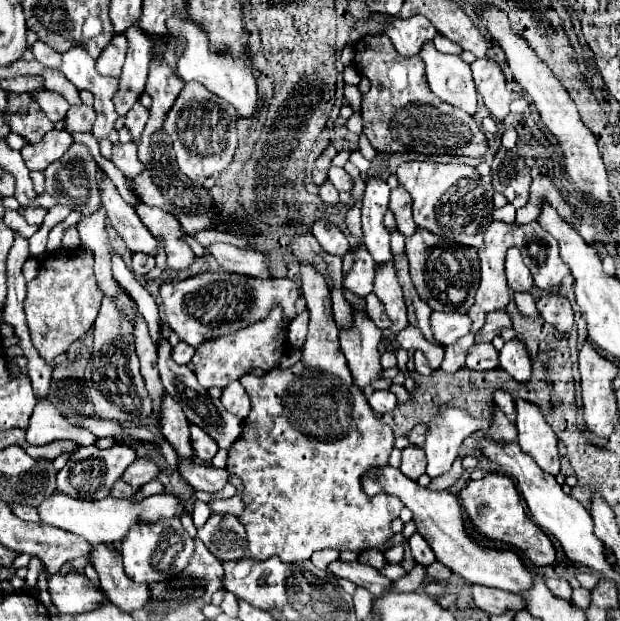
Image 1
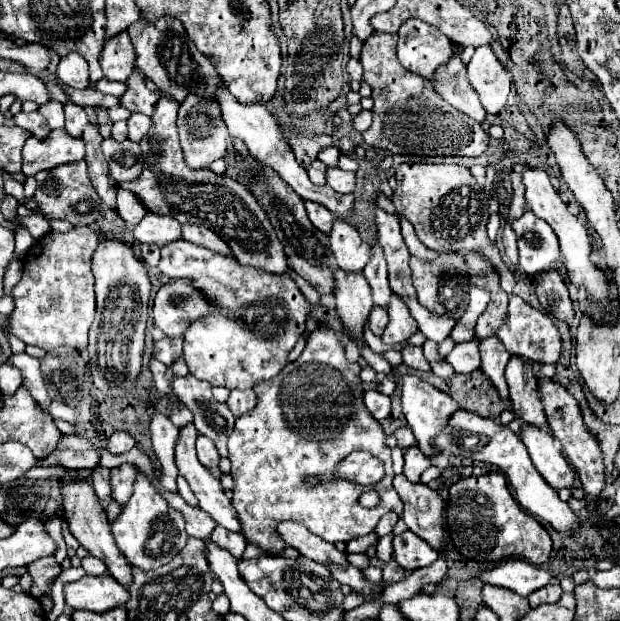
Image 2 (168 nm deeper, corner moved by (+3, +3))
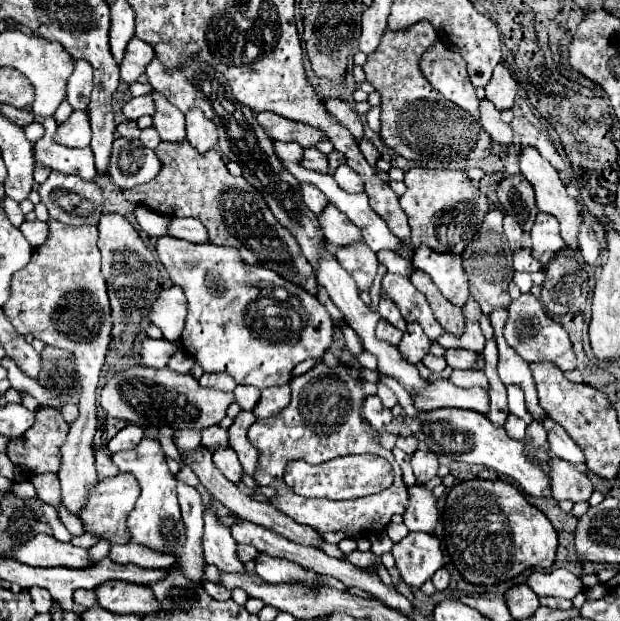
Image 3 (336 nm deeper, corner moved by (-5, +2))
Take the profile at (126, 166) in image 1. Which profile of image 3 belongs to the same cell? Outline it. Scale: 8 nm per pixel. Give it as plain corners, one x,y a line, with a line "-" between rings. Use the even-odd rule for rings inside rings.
125,137
115,139
109,161
109,177
119,189
149,183
159,169
161,163
155,151
143,147
139,141
129,141

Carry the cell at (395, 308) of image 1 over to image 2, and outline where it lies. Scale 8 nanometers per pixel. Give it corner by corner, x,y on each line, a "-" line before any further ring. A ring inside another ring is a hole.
391,294
391,302
387,310
389,322
381,336
382,341
389,346
405,343
405,340
417,330
415,320
411,318
407,306
403,306
403,300
397,294

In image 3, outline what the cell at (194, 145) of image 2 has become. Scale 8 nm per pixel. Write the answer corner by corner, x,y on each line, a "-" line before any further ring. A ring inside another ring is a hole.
191,109
185,115
185,119
187,119
187,141
197,151
209,151
217,145
217,127
203,115
203,111

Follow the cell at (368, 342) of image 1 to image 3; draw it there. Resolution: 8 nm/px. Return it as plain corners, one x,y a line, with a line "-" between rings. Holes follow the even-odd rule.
355,243
351,247
339,247
337,259
353,275
361,291
367,291
371,287
373,277
377,273
377,255
365,243

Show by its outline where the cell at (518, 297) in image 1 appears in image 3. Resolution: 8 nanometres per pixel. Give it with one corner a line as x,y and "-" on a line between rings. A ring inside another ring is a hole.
413,167
405,173
405,185
407,191
399,201
409,217
411,245
415,249
425,245
439,253
459,255
475,237
475,231
489,209
489,199
469,181
465,171

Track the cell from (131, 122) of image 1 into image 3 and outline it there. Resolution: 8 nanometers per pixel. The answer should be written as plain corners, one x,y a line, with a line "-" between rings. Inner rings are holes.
149,127
149,129
143,129
141,131
141,143
145,145
145,147
149,147
149,149
155,149
157,145
159,145
159,133
153,129
153,127

